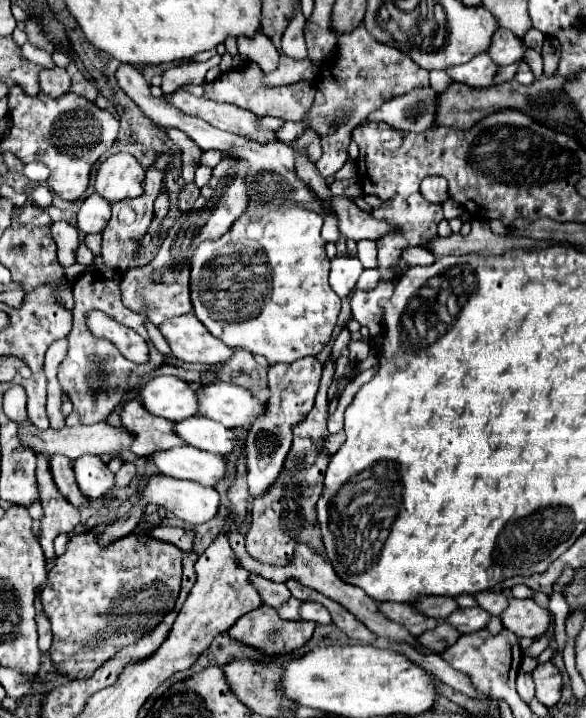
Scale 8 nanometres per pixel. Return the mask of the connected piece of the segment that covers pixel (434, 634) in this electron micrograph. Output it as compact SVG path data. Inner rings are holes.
M441 621L435 631L423 633L419 637L419 641L421 641L421 645L425 645L425 647L433 649L435 653L439 653L439 651L445 651L449 645L453 645L459 637L461 637L461 633L453 625L449 625L447 621ZM455 633L457 633L457 637L455 637Z

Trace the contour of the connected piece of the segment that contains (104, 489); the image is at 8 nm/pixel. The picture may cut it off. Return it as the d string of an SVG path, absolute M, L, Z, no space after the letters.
M83 455L75 461L75 477L79 489L89 499L107 497L115 489L115 475L109 471L107 463L101 457Z

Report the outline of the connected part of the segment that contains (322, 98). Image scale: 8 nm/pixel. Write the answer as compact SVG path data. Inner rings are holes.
M363 25L353 33L337 39L335 57L325 63L317 75L315 99L307 111L307 127L321 135L323 155L315 163L325 179L333 177L349 159L347 147L351 143L351 131L367 121L369 113L379 109L387 99L403 95L417 87L429 85L429 71L421 69L411 57L395 47L375 41Z

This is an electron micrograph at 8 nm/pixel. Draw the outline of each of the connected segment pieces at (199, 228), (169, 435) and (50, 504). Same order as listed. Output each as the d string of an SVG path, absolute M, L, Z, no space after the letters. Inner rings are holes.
M223 157L221 163L213 169L213 175L207 183L207 187L201 189L199 199L195 201L193 209L183 213L175 225L171 227L167 239L163 241L157 257L145 265L131 265L123 273L123 303L131 311L147 311L151 323L159 327L165 319L185 315L189 313L191 299L189 299L189 259L193 251L199 247L199 243L207 239L219 239L229 231L233 221L247 209L249 195L247 195L247 161L235 159L235 157ZM153 269L159 269L163 275L161 283L151 283Z
M129 401L121 413L123 427L135 435L131 451L137 457L149 457L157 451L183 445L185 441L175 433L175 423L151 415L139 401Z
M37 455L37 483L39 483L39 493L41 493L41 505L45 511L41 519L39 541L41 541L45 557L53 559L55 557L51 555L53 539L61 533L71 533L79 525L79 511L71 507L71 503L55 487L47 455Z

